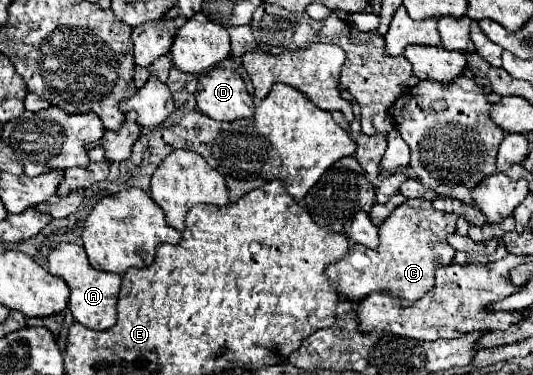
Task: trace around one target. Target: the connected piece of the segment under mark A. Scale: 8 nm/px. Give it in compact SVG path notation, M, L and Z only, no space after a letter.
M73 242L59 244L55 250L51 250L47 266L49 266L51 274L55 274L67 282L67 286L71 290L69 310L79 324L83 324L89 330L107 330L115 324L115 320L117 320L115 306L117 306L117 294L121 288L121 276L119 274L95 270L87 260L85 248L73 244Z

